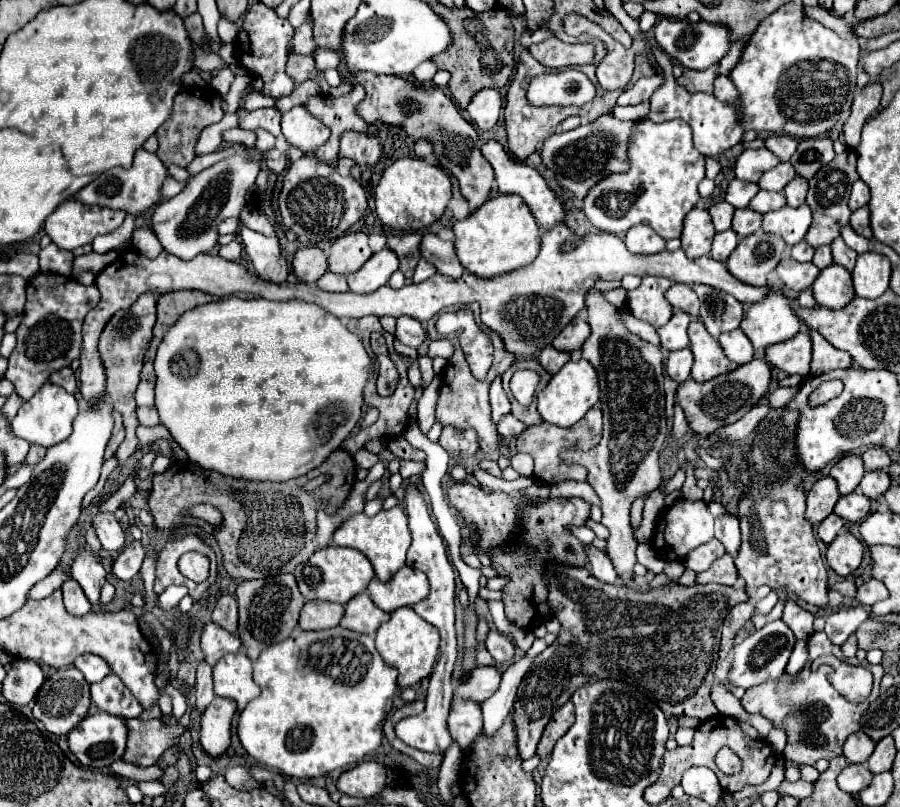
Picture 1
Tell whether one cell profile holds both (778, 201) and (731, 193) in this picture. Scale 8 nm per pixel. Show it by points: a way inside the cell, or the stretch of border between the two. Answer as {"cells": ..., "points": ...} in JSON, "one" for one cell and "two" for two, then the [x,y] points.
{"cells":"two","points":[[749,207],[750,200],[752,200],[752,198],[754,198],[754,196],[756,196],[756,194],[761,189]]}

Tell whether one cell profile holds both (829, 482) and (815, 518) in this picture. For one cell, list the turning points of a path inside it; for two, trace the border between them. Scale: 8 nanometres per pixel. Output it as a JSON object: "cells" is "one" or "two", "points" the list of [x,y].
{"cells":"one","points":[[811,513]]}

